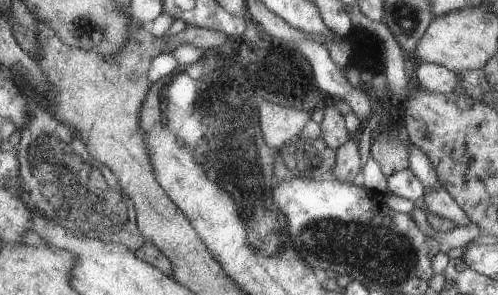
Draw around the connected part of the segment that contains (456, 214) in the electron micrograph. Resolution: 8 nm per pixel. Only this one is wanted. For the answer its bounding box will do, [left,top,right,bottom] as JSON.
[423,184,471,228]

